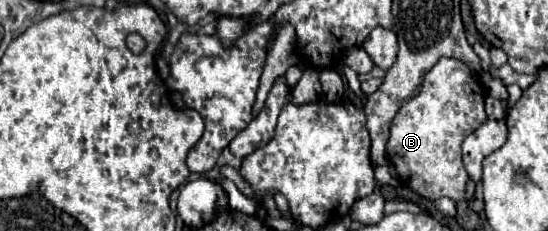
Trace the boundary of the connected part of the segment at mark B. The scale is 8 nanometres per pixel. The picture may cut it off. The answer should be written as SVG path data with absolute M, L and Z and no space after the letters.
M440 58L436 66L424 76L420 94L402 104L390 126L388 158L398 176L420 196L436 200L448 196L462 200L468 172L462 164L462 140L486 122L484 92L472 70L456 58Z

